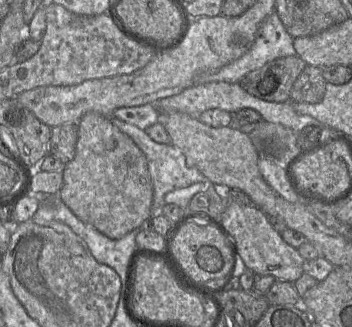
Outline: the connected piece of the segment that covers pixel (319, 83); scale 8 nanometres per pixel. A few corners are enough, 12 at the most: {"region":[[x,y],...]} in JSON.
{"region":[[308,65],[296,79],[290,102],[323,100],[322,69]]}

